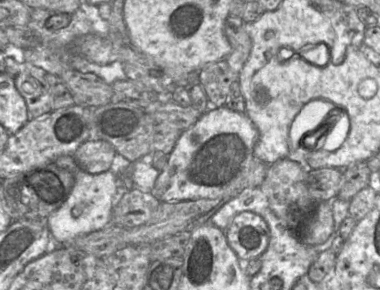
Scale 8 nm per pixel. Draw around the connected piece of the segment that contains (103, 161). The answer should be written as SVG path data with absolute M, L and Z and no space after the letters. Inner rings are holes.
M87 140L78 147L74 159L82 170L99 174L111 168L116 153L115 148L105 140Z

